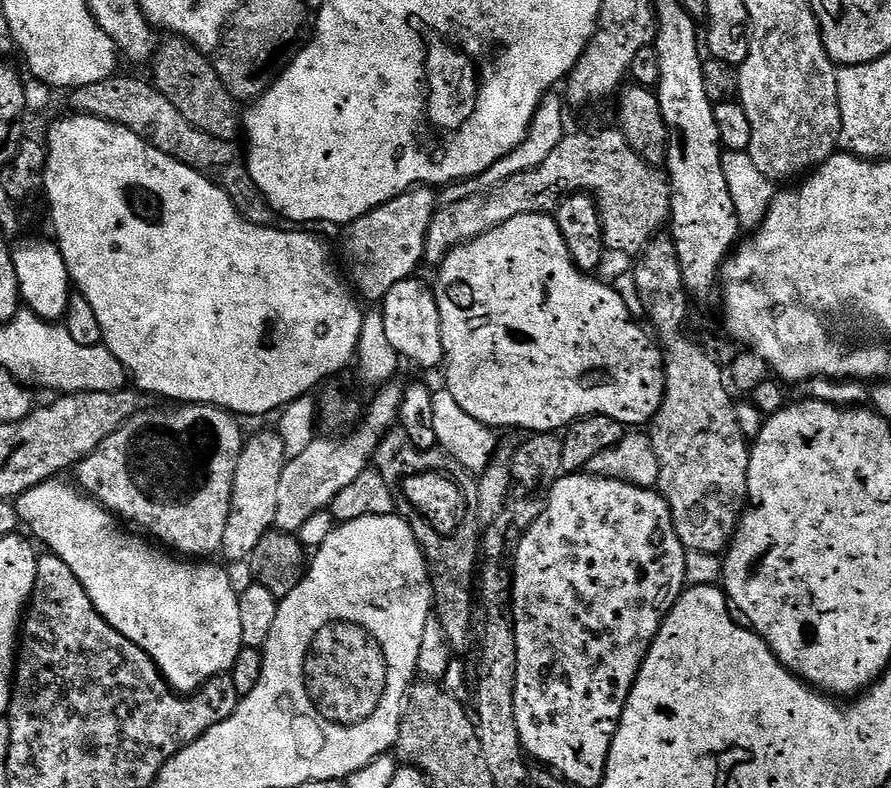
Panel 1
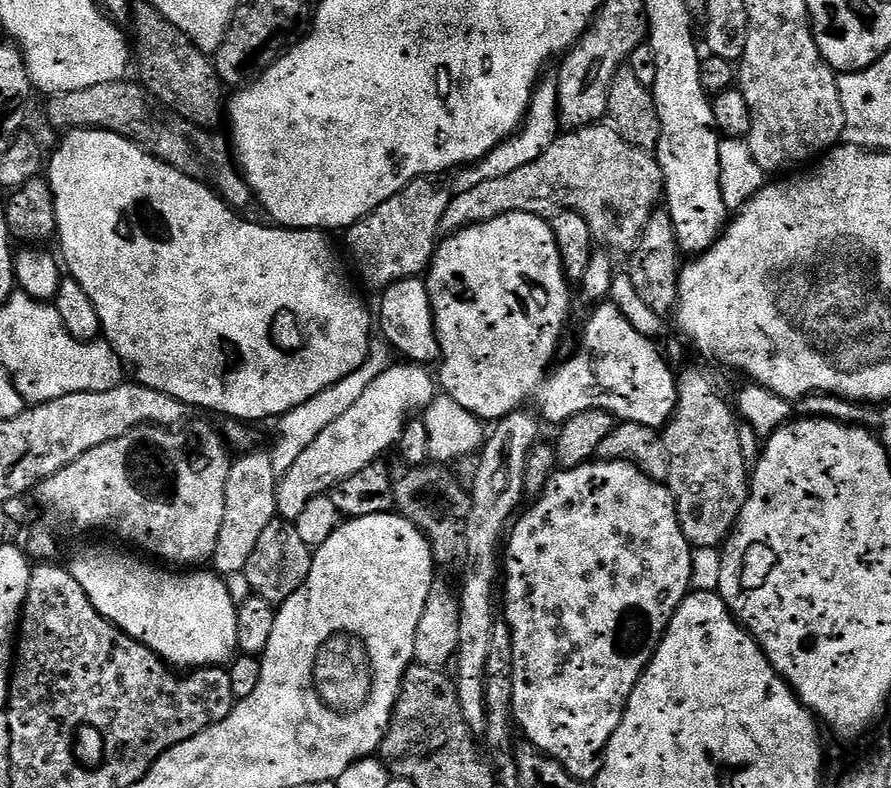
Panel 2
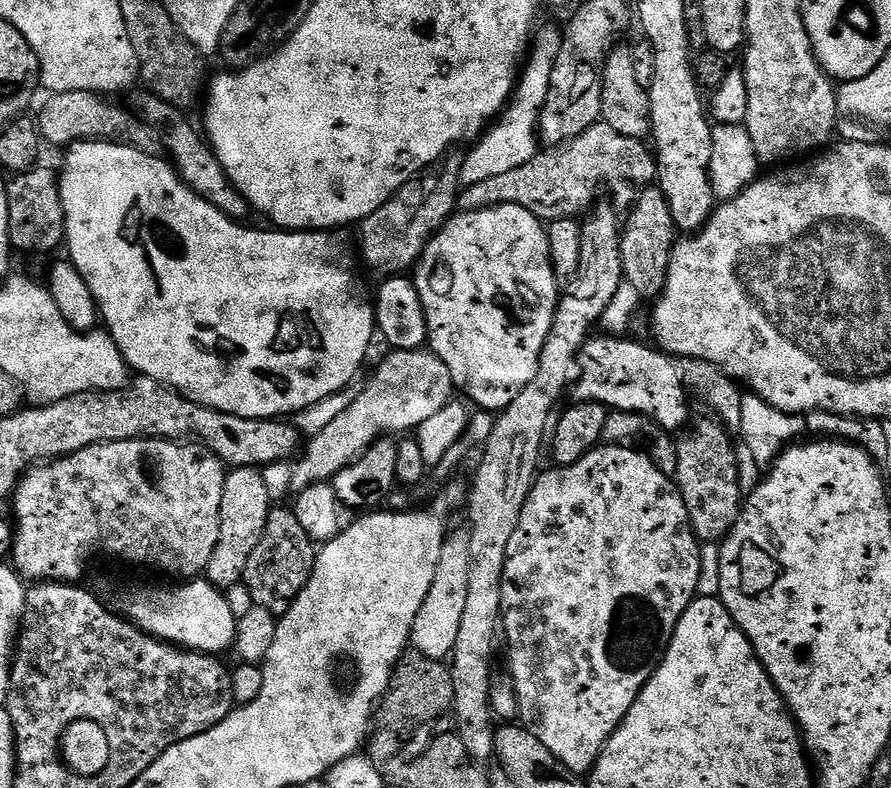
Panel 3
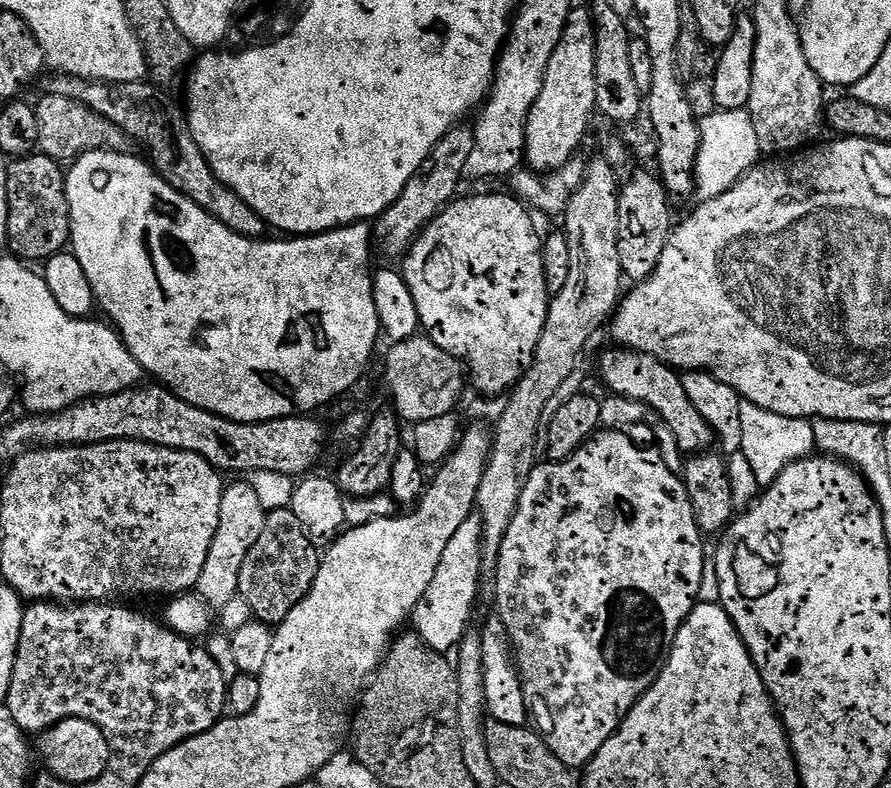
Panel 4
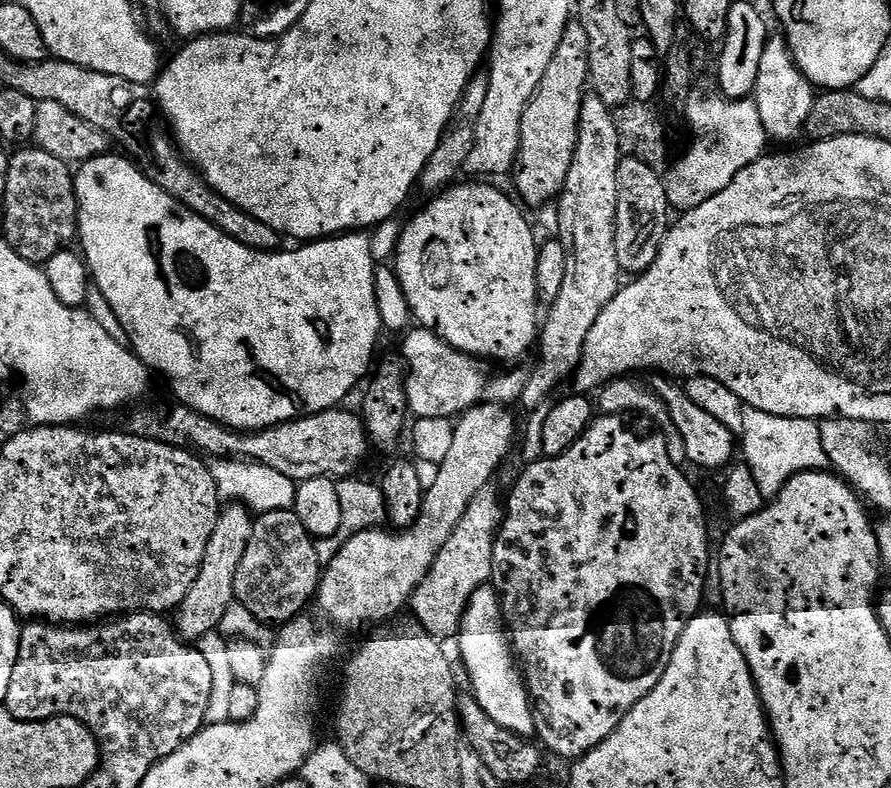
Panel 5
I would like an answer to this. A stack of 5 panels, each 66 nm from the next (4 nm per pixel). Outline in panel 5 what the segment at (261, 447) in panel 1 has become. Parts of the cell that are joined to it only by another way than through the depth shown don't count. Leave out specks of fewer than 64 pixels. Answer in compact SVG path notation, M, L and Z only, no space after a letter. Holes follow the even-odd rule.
M232 502L221 507L214 534L210 534L210 542L206 542L206 554L202 558L198 578L194 578L190 594L186 594L175 613L177 616L174 627L181 640L198 642L206 634L219 629L222 614L226 614L226 610L236 599L234 574L238 574L238 562L242 562L242 554L246 554L246 545L250 543L253 519L253 513L243 504Z

